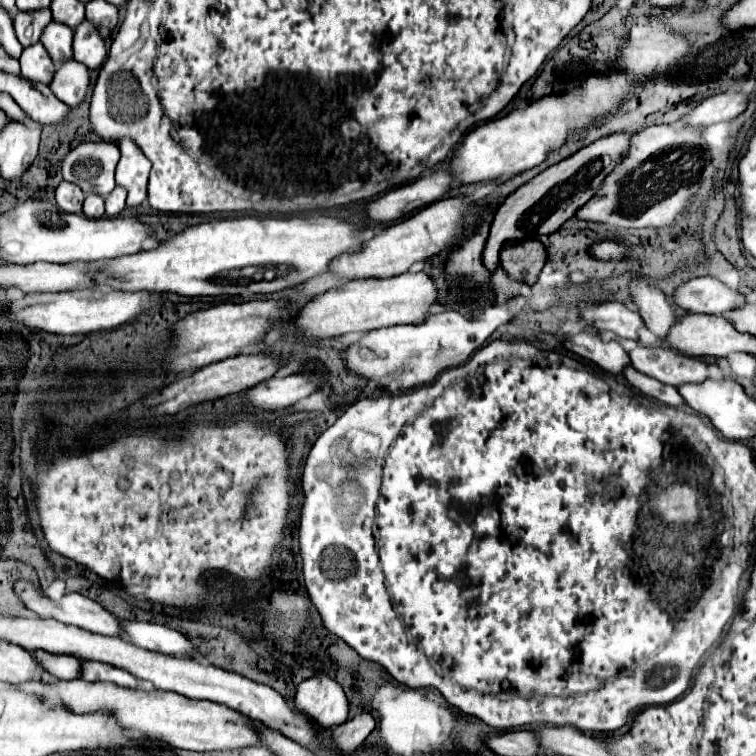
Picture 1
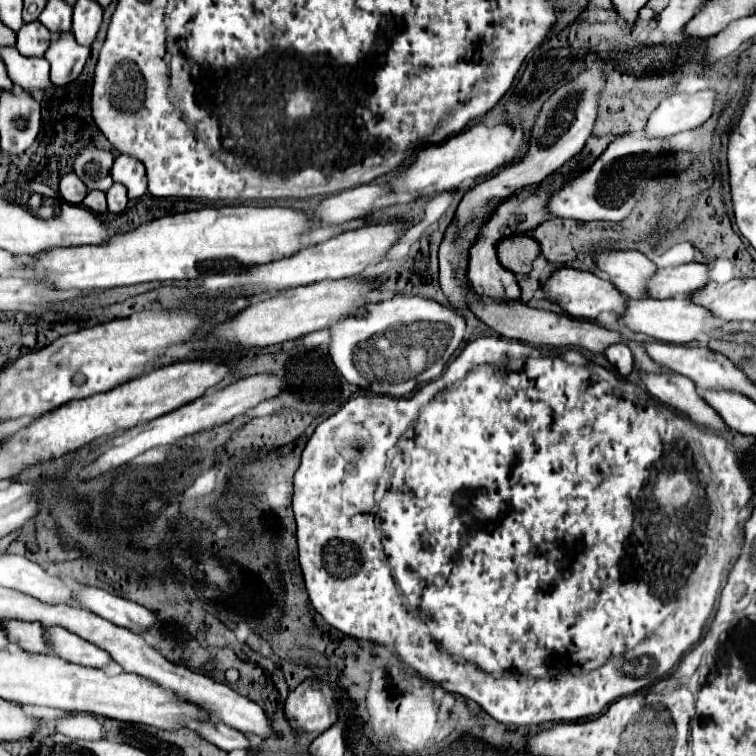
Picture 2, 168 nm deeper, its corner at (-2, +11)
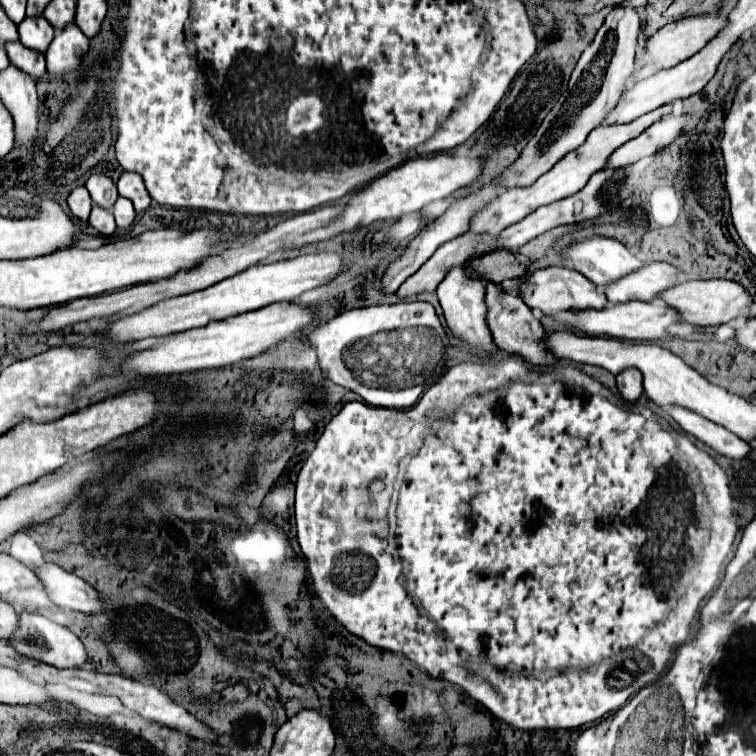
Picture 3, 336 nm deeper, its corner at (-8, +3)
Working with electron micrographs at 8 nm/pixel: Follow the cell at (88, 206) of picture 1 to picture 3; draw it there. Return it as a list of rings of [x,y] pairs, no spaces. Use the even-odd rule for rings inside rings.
[[[93,207],[91,211],[91,217],[89,217],[89,225],[103,237],[111,237],[115,235],[115,219],[113,219],[113,213],[109,209],[101,209],[101,207]]]

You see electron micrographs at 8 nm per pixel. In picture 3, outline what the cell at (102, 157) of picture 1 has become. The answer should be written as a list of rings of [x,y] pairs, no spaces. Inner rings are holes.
[[[91,173],[91,177],[87,179],[85,187],[87,187],[93,203],[103,207],[103,209],[111,209],[115,205],[117,197],[119,197],[115,183],[103,173]]]

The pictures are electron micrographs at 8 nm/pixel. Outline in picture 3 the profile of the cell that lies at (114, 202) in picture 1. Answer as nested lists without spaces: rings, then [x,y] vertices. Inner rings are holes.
[[[119,197],[111,211],[115,215],[115,221],[117,221],[117,229],[119,231],[125,231],[125,229],[129,229],[133,225],[133,221],[135,221],[135,209],[133,209],[133,203],[129,199]]]

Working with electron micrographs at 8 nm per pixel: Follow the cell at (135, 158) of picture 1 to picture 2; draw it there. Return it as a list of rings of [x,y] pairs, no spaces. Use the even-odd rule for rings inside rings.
[[[121,153],[111,169],[111,177],[113,181],[121,183],[127,187],[129,199],[137,199],[143,197],[147,191],[147,179],[145,179],[145,165],[139,163],[139,159]]]

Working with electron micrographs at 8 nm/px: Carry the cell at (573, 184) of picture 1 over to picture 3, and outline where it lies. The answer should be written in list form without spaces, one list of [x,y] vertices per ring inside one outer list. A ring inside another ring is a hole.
[[[487,283],[487,293],[485,293],[485,303],[487,303],[487,323],[493,333],[495,345],[511,355],[519,355],[531,365],[553,365],[557,359],[551,355],[547,343],[545,343],[545,329],[541,321],[537,321],[531,315],[531,309],[523,303],[523,299],[517,293],[507,293],[495,283]]]

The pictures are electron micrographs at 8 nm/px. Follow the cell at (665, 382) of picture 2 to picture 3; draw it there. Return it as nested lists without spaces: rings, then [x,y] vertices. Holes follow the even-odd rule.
[[[669,407],[669,415],[681,425],[683,431],[695,435],[699,441],[703,441],[707,447],[715,449],[717,453],[729,457],[729,459],[743,459],[745,455],[749,455],[751,447],[747,441],[739,439],[735,433],[731,433],[729,429],[713,423],[713,421],[707,421],[705,417],[689,411],[689,409],[683,409],[683,407]]]

